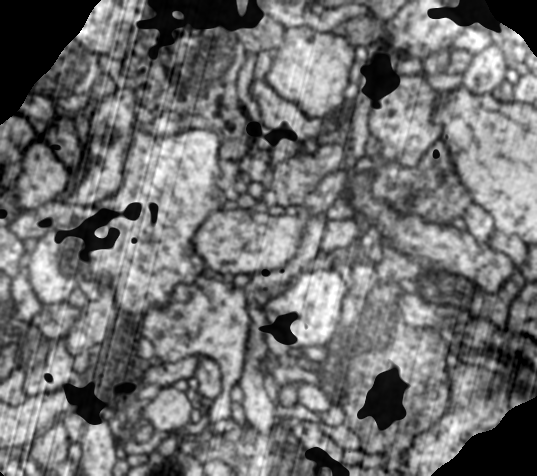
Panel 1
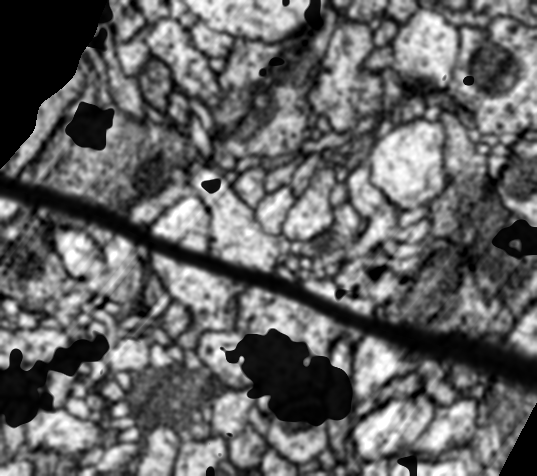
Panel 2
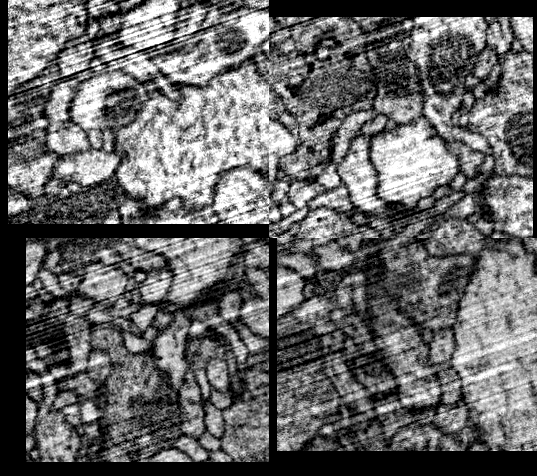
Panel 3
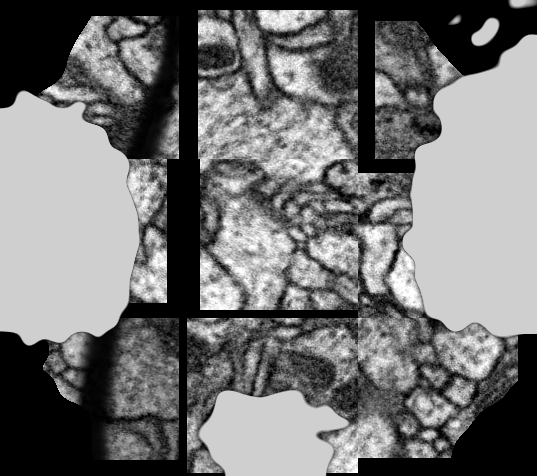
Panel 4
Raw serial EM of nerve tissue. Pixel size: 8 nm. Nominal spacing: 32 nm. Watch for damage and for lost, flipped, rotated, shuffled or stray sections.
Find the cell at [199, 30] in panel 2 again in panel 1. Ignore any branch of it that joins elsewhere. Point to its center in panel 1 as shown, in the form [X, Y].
[480, 223]

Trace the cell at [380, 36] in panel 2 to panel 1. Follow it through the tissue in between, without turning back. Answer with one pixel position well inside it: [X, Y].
[460, 60]

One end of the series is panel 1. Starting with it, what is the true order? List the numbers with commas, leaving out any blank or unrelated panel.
1, 3, 4, 2

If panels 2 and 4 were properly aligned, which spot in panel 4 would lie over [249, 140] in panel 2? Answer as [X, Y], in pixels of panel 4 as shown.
[298, 351]

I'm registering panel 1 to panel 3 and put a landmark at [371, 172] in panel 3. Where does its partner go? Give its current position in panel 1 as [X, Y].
[291, 104]

